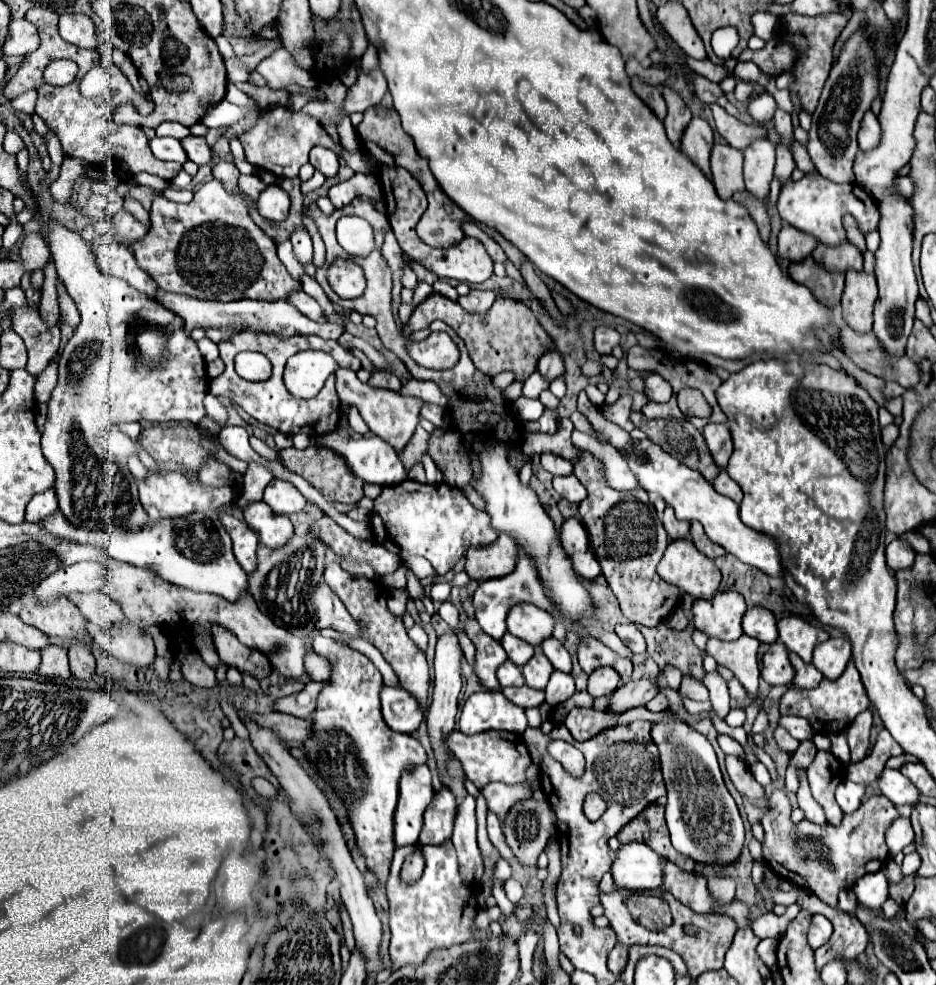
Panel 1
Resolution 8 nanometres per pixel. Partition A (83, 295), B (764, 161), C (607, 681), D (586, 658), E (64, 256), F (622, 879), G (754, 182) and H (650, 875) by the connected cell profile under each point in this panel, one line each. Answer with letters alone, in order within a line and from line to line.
A E
B G
C
D
F H

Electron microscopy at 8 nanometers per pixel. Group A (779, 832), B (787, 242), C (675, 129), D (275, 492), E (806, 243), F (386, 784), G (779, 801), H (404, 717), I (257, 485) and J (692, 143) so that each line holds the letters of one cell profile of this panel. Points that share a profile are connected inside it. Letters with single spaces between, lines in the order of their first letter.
A G
B E
C
D
F
H
I
J

